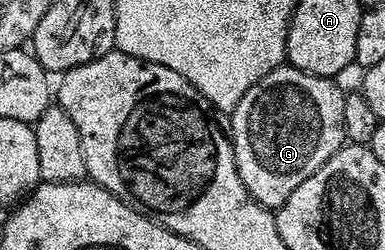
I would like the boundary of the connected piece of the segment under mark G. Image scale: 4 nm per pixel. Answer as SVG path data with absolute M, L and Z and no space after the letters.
M280 66L249 86L241 102L237 102L229 114L229 135L237 174L241 174L245 190L249 190L249 194L262 208L279 209L285 198L289 198L289 194L293 194L293 190L297 190L297 186L301 186L309 174L321 170L321 166L325 166L325 162L329 162L329 158L333 158L333 154L343 147L347 140L343 101L345 92L335 83L334 79L325 76L314 76L299 68Z

